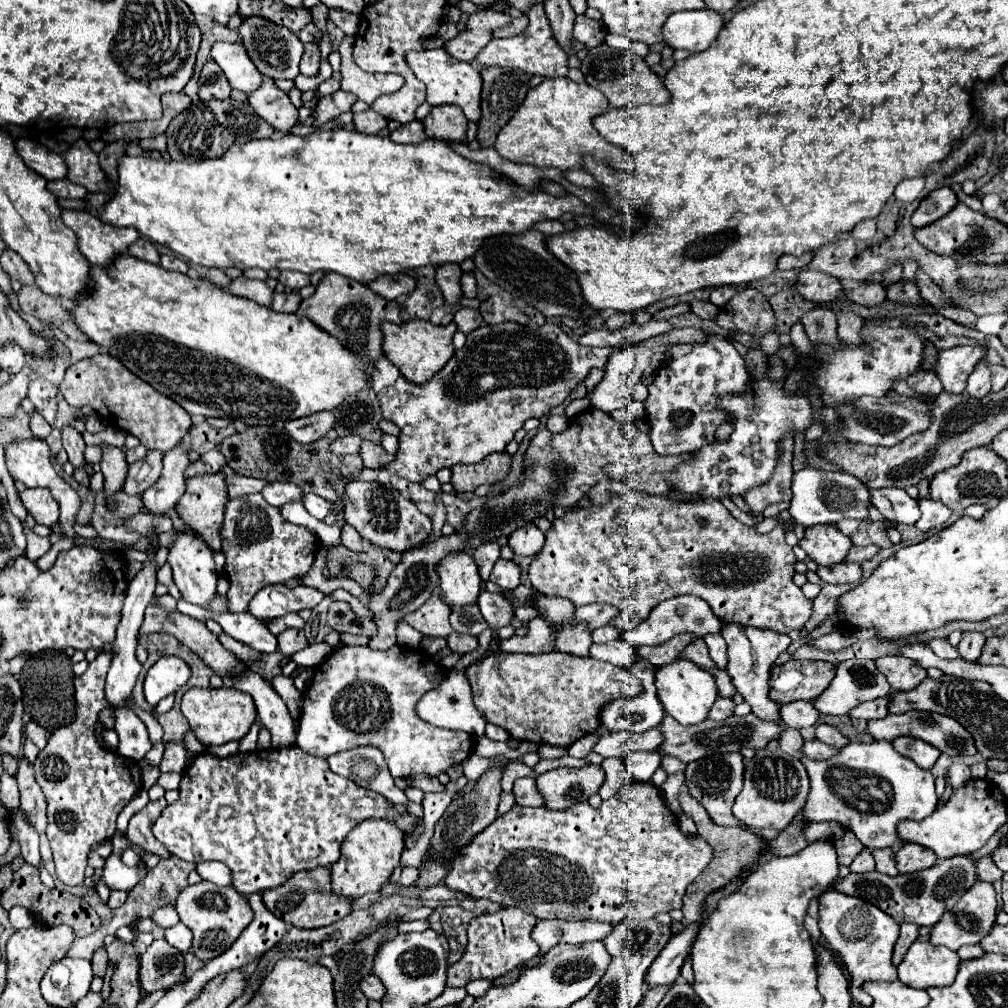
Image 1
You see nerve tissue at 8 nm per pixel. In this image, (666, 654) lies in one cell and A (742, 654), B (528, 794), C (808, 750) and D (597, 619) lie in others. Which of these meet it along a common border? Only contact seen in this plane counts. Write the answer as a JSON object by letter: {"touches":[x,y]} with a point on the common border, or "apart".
{"A":"apart","B":"apart","C":"apart","D":"apart"}

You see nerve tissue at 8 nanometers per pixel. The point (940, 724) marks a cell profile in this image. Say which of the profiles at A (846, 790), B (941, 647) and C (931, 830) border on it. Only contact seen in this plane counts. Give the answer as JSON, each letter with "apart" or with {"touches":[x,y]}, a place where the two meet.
{"A":{"touches":[881,739]},"B":"apart","C":"apart"}

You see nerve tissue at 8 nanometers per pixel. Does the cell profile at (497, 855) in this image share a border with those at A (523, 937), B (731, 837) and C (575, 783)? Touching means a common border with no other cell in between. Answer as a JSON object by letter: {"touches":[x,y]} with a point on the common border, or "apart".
{"A":{"touches":[523,910]},"B":{"touches":[702,870]},"C":{"touches":[565,808]}}

